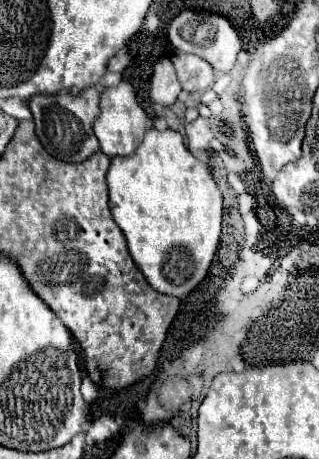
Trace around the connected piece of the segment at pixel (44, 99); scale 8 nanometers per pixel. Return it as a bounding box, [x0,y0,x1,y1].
[28,87,98,163]

